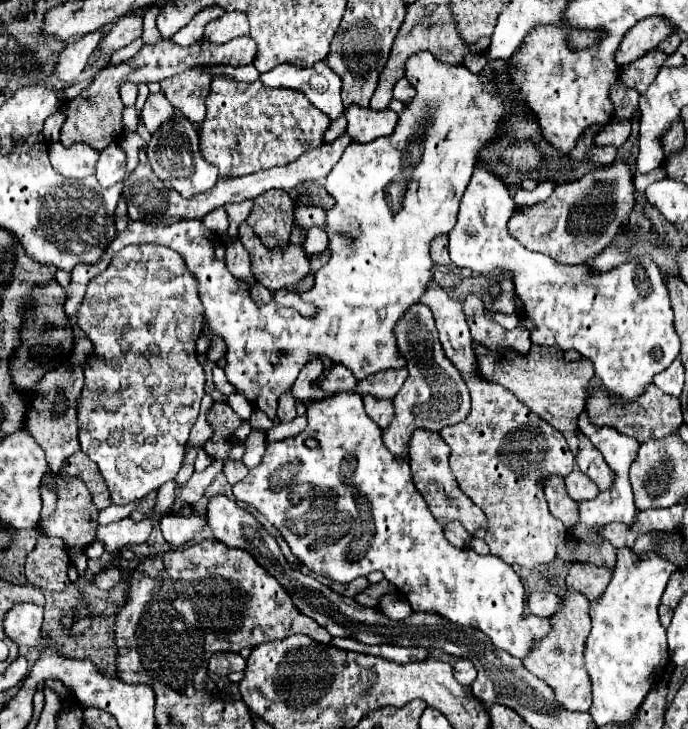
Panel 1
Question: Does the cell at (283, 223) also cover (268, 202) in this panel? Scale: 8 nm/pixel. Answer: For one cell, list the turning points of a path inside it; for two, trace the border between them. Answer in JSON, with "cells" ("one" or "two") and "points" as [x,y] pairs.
{"cells":"one","points":[[273,211]]}

